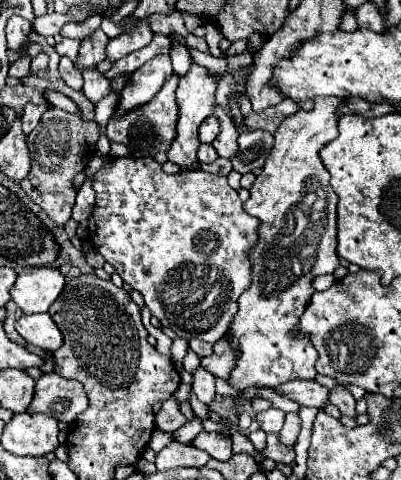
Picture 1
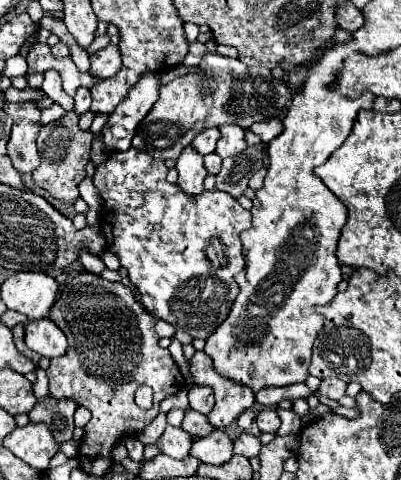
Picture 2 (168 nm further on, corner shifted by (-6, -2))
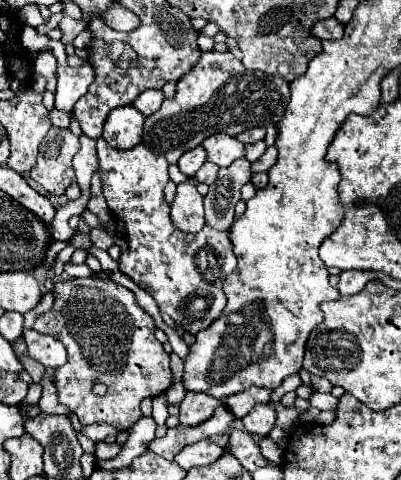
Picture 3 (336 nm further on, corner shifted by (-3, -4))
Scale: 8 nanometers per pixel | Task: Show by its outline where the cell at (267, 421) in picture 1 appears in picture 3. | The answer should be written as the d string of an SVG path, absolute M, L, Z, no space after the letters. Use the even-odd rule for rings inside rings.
M261 403L261 405L253 407L253 411L249 411L249 415L245 415L241 419L241 423L249 433L265 437L275 425L275 411L269 403Z

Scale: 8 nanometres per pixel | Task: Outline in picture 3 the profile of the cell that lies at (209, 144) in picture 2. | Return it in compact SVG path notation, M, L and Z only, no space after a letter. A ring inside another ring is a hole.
M195 147L195 149L187 151L185 155L181 155L181 159L179 159L177 165L179 165L181 173L185 173L187 177L193 177L193 175L197 173L197 169L199 169L205 161L207 161L205 151L203 151L201 147Z

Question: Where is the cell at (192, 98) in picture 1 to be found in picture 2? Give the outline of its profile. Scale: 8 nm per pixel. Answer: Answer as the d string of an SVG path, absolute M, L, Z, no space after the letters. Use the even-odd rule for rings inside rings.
M188 145L188 149L184 149L184 153L180 153L180 157L176 159L176 171L178 171L178 185L186 191L186 193L202 193L202 181L208 175L202 163L202 155L196 153L196 149L192 149L192 145Z

